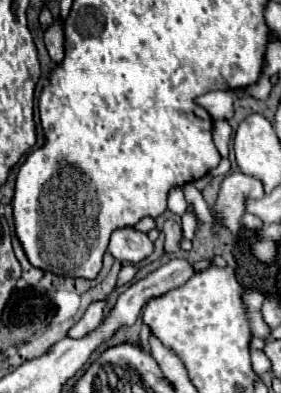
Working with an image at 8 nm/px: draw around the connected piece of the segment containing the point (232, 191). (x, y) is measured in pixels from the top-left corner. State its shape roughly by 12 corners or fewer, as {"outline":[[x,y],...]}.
{"outline":[[233,171],[221,185],[213,215],[241,231],[247,197],[265,195],[259,179]]}

